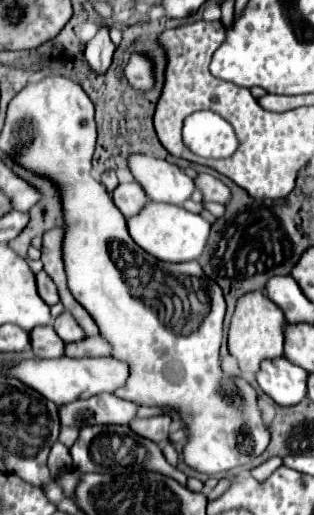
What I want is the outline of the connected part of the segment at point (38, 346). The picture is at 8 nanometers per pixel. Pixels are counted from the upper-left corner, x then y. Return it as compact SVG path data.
M52 325L36 327L28 335L30 335L30 345L32 345L32 351L36 357L54 359L54 357L64 355L64 341L60 341L60 337L52 329Z

